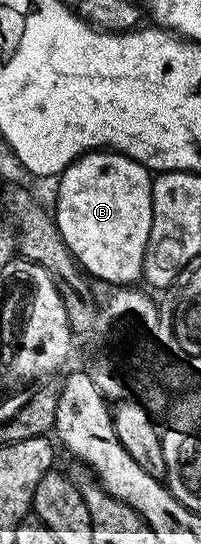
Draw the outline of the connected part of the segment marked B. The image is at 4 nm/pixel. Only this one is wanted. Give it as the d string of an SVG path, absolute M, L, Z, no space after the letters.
M93 151L84 154L59 174L54 216L66 247L76 256L76 262L89 278L108 281L112 285L132 285L144 272L146 243L150 239L152 222L152 177L149 170L115 151Z

